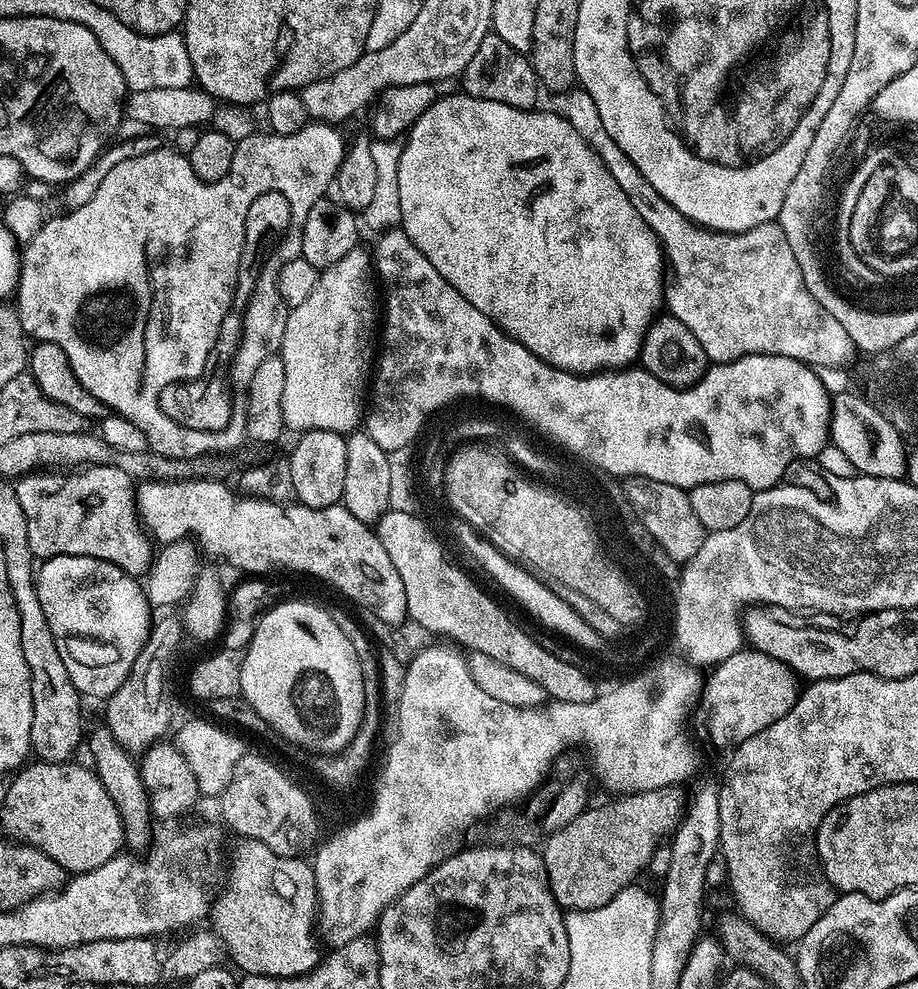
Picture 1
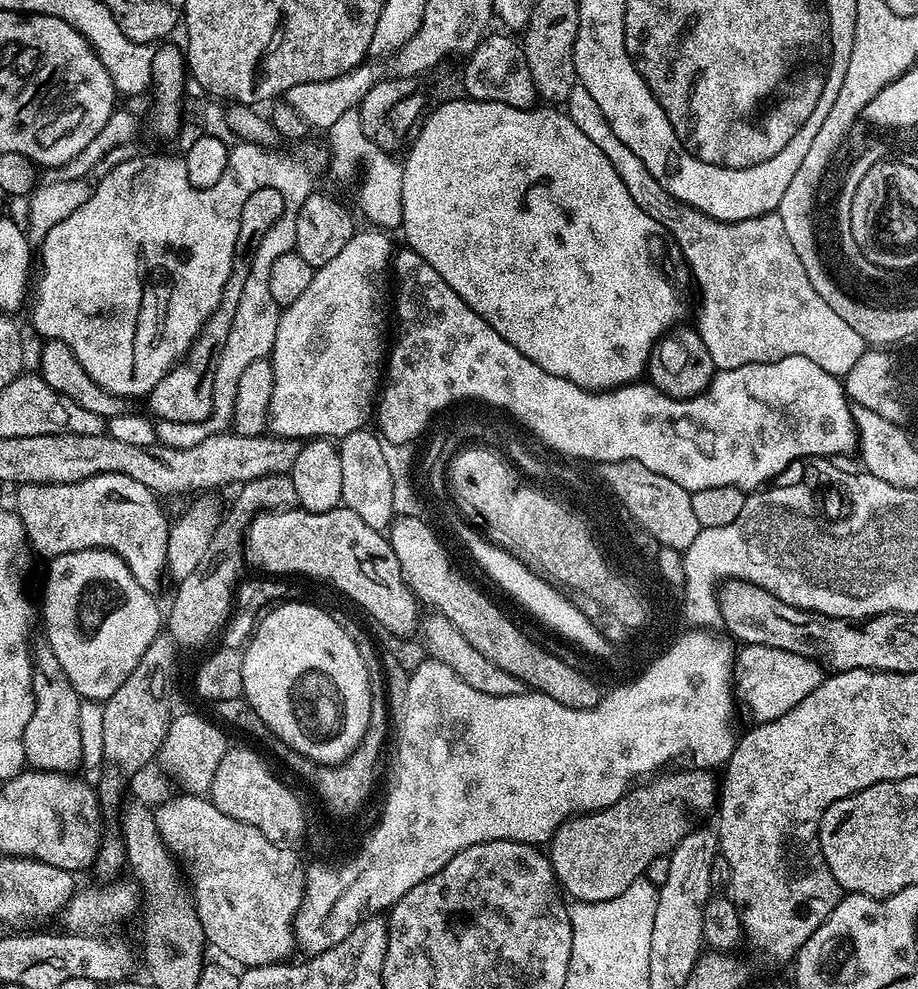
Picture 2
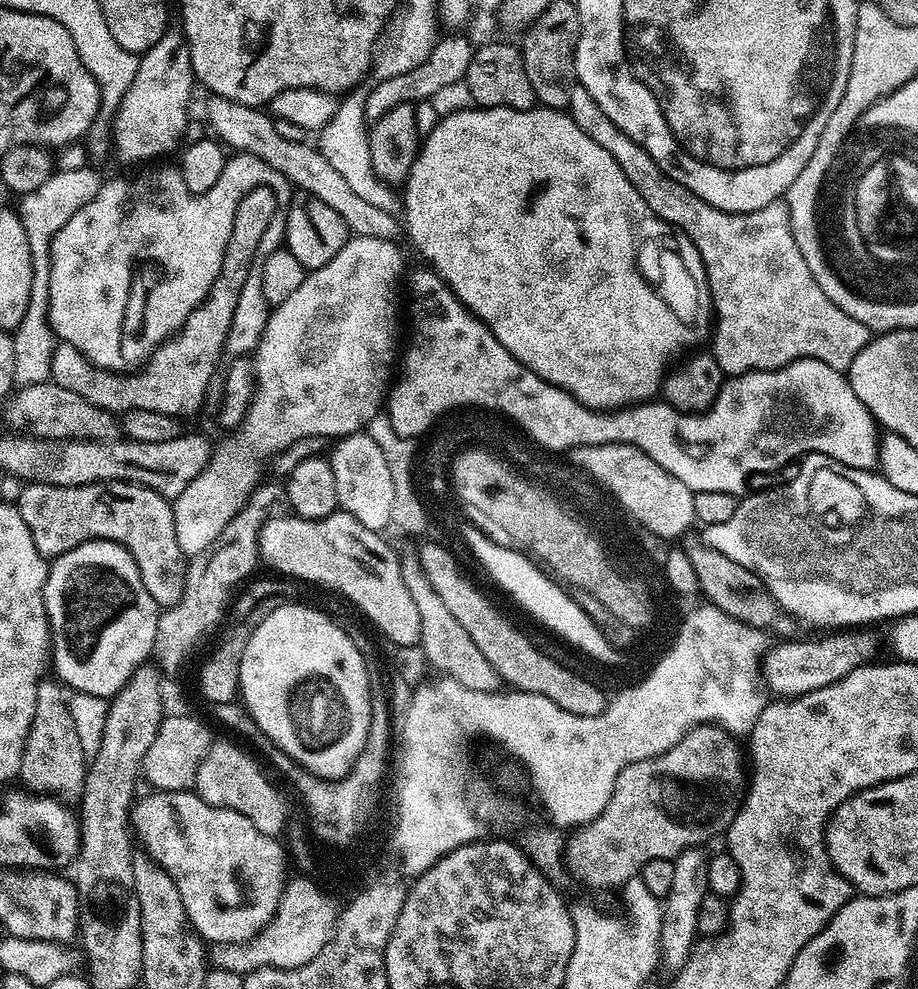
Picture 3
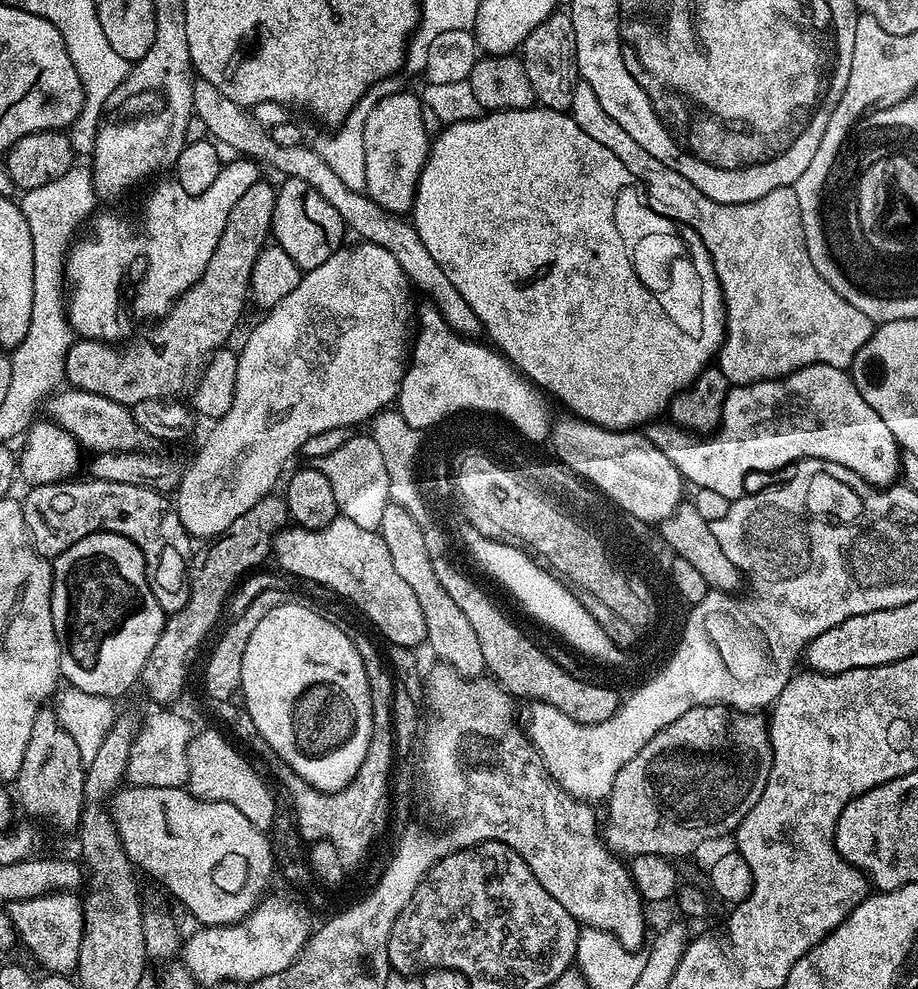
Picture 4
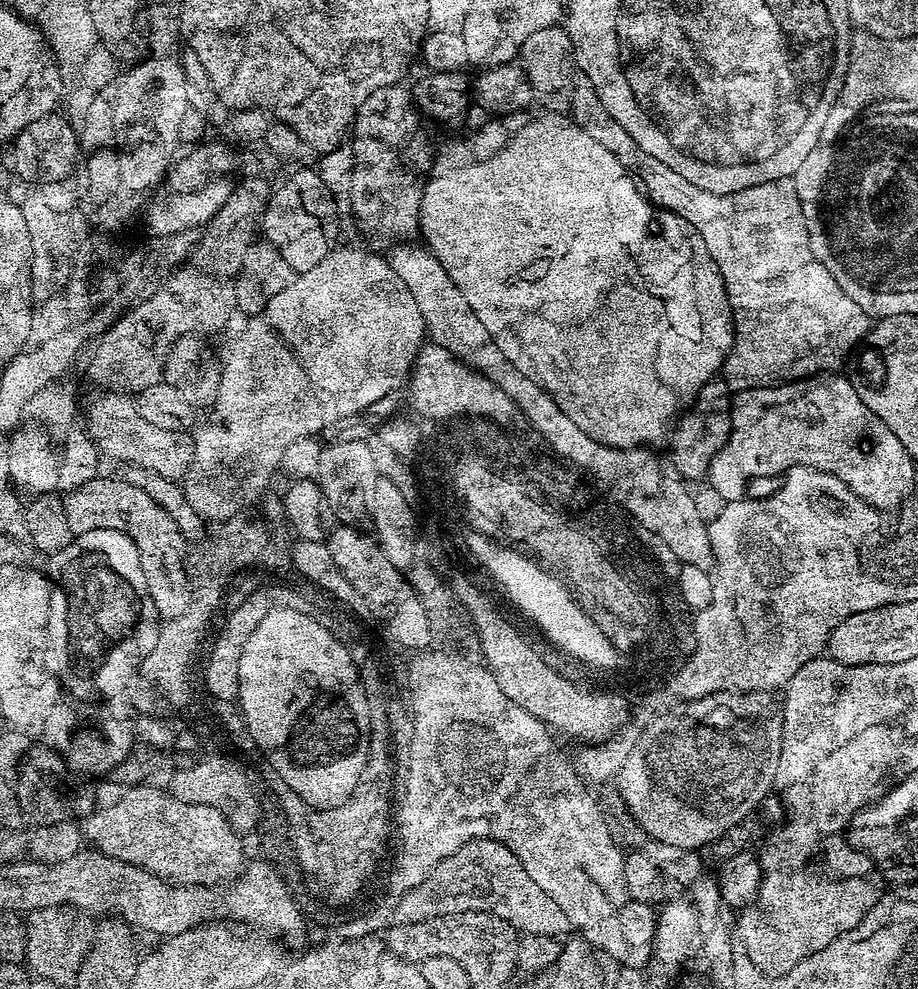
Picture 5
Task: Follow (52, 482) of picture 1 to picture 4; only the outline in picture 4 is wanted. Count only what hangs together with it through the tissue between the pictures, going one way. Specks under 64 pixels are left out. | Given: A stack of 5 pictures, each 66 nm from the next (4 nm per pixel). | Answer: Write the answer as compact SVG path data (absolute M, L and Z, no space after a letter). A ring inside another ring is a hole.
M91 478L62 484L37 484L22 496L26 530L34 550L45 558L61 556L74 542L90 534L109 532L130 538L142 550L150 590L166 614L182 610L190 598L188 570L193 555L193 537L178 518L173 501L163 491L139 484L102 482Z

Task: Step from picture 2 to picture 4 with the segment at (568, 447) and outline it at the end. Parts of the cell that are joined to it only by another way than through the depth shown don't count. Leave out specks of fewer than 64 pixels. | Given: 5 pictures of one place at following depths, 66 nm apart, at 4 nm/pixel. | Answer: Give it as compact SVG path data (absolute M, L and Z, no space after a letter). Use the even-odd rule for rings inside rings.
M427 303L421 308L419 305L418 327L400 383L398 411L405 422L412 428L432 424L436 416L445 416L452 408L461 406L500 408L504 416L512 416L516 431L525 441L547 441L550 419L544 405L545 397L495 347L479 344L476 338L461 336L444 321L435 303ZM811 364L779 380L759 380L729 387L720 426L707 438L697 438L671 422L660 423L649 423L646 435L662 454L666 454L683 479L696 488L715 490L731 501L745 495L744 479L751 472L772 472L801 460L838 462L838 466L854 470L854 474L873 486L895 485L902 472L902 449L894 434L890 434L890 426L886 426L886 422L878 418L874 406L862 398L858 386L845 369L825 364Z

